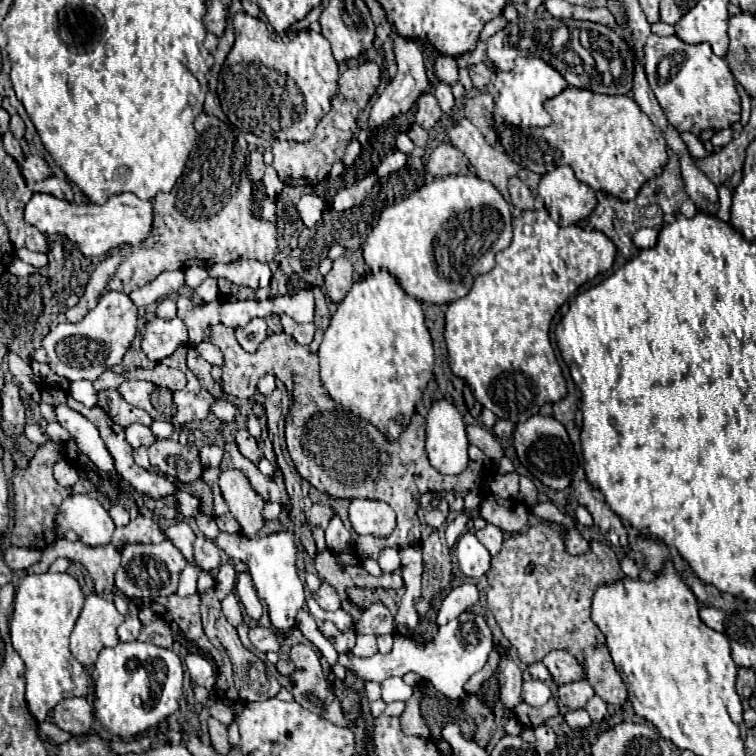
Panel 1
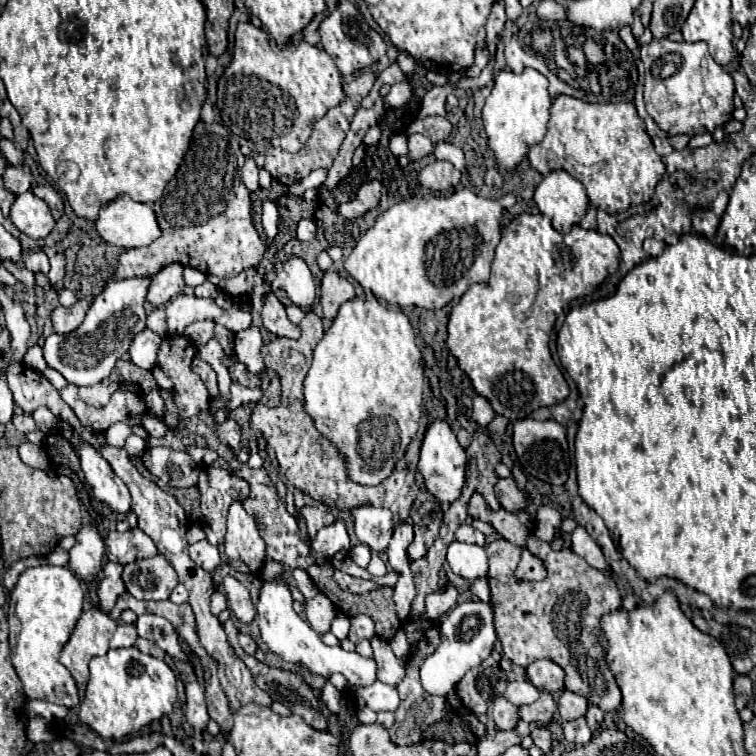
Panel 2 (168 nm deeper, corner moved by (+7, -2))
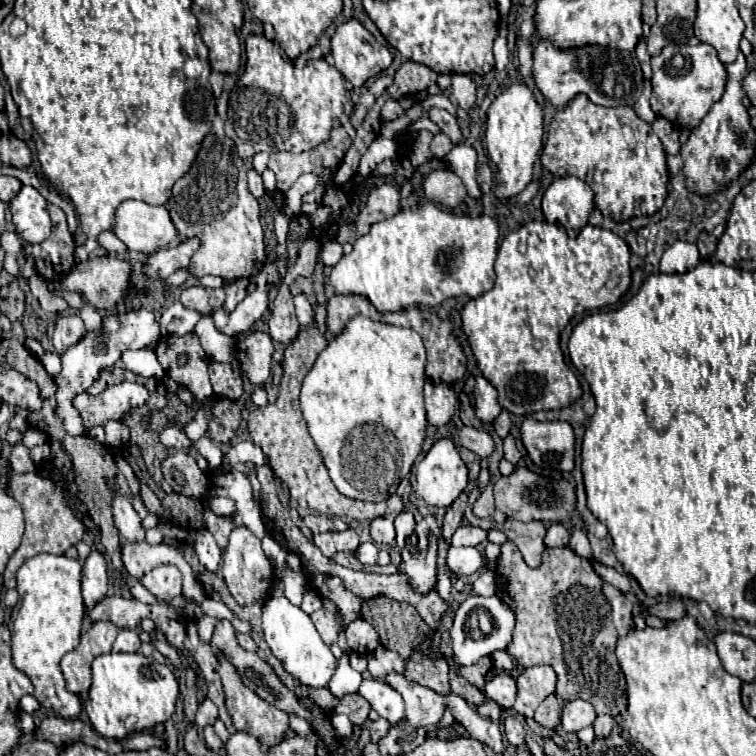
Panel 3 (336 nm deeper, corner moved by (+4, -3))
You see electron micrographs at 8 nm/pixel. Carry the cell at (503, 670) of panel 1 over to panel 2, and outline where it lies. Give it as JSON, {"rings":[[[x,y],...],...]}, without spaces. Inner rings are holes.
{"rings":[[[497,695],[493,699],[493,719],[499,729],[513,729],[519,721],[517,707],[511,701],[507,701],[503,695]]]}

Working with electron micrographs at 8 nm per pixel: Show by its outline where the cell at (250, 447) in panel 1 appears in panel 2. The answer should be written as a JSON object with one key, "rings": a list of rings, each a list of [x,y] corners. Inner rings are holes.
{"rings":[[[227,419],[223,425],[215,427],[219,439],[229,445],[233,451],[239,451],[239,439],[241,439],[241,429],[233,419]]]}

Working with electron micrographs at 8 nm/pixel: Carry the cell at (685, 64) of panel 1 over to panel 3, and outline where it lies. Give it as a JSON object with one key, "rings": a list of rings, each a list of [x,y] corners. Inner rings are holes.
{"rings":[[[710,44],[666,46],[660,56],[652,58],[652,110],[670,120],[676,128],[696,128],[714,102],[722,98],[726,86],[726,68]]]}

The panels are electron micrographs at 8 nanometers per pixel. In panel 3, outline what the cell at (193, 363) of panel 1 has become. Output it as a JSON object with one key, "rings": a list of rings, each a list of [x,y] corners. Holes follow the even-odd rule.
{"rings":[[[210,362],[210,382],[216,396],[238,400],[242,396],[242,372],[236,362]]]}

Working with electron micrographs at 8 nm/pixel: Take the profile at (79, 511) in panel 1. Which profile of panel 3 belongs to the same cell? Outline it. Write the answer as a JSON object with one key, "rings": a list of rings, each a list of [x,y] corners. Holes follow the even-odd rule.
{"rings":[[[90,552],[82,566],[82,600],[86,608],[96,606],[96,602],[104,600],[110,590],[106,560],[100,552]]]}

